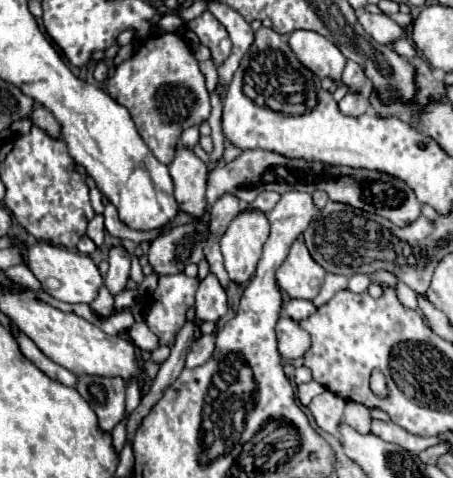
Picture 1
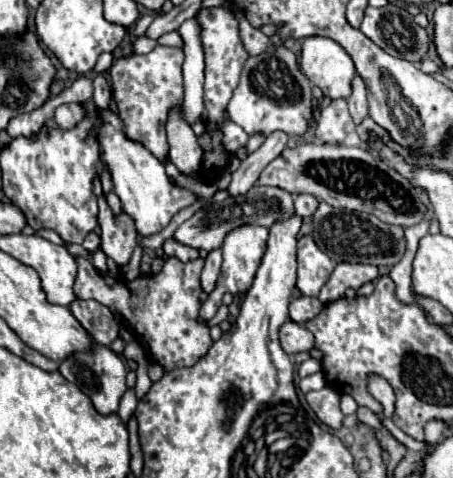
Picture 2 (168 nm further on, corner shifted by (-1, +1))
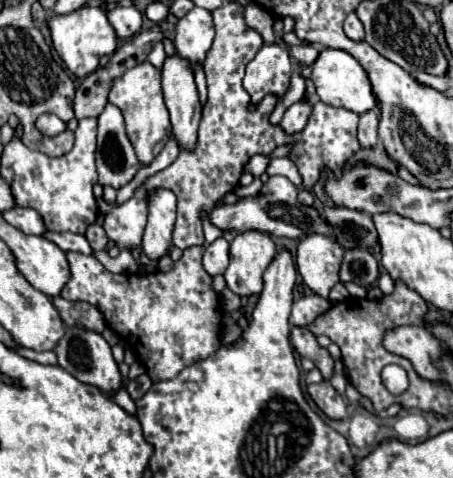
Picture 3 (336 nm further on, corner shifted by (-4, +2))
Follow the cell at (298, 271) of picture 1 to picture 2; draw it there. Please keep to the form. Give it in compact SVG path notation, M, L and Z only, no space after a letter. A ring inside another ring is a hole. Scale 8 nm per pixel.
M301 237L297 247L297 289L307 297L317 297L331 271L333 261L315 245L311 237Z

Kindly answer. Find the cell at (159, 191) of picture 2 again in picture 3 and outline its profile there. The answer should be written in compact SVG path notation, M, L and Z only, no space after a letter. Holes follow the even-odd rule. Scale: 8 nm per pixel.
M156 190L150 196L148 224L142 238L142 252L150 260L160 260L172 248L172 230L176 222L176 196L170 190Z

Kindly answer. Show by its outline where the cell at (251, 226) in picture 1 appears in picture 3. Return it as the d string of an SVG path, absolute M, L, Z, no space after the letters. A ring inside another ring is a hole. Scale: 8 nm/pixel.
M242 232L230 244L230 266L224 272L228 288L238 296L262 292L262 274L276 256L276 244L266 232Z

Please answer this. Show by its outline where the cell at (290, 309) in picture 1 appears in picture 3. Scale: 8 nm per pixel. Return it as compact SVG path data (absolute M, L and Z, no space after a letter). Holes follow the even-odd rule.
M316 294L302 296L292 304L290 324L294 326L310 326L320 314L324 314L330 308L330 302L326 298L320 298Z

